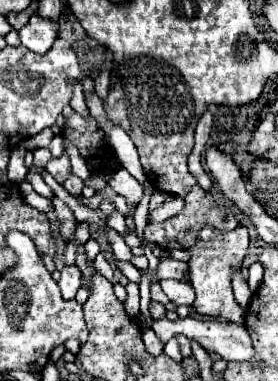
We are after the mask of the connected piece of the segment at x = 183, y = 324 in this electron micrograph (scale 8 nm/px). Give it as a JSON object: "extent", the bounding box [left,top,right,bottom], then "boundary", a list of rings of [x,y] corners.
{"extent":[152,318,260,364],"boundary":[[[168,318],[162,320],[154,320],[152,322],[152,330],[156,332],[156,336],[162,342],[168,342],[172,336],[176,334],[184,334],[188,338],[194,338],[204,350],[208,352],[216,352],[220,358],[224,358],[226,362],[252,362],[252,364],[260,364],[260,360],[256,358],[256,350],[252,348],[248,330],[244,324],[234,324],[234,322],[220,322],[220,320],[196,320],[196,318],[184,318],[184,320],[176,320],[170,322]]]}

